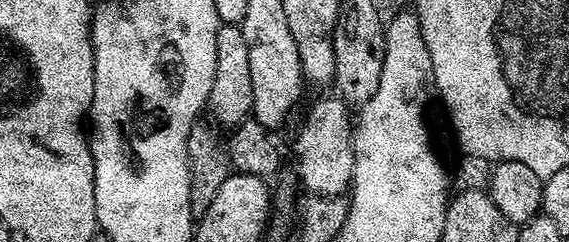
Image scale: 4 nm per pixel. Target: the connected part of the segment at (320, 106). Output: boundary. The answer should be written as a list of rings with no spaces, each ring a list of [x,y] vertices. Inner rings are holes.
[[[339,97],[320,98],[308,110],[300,131],[296,134],[296,170],[300,173],[300,182],[308,194],[321,194],[324,198],[343,195],[352,185],[354,172],[354,152],[352,151],[353,119],[348,119],[349,107]]]

